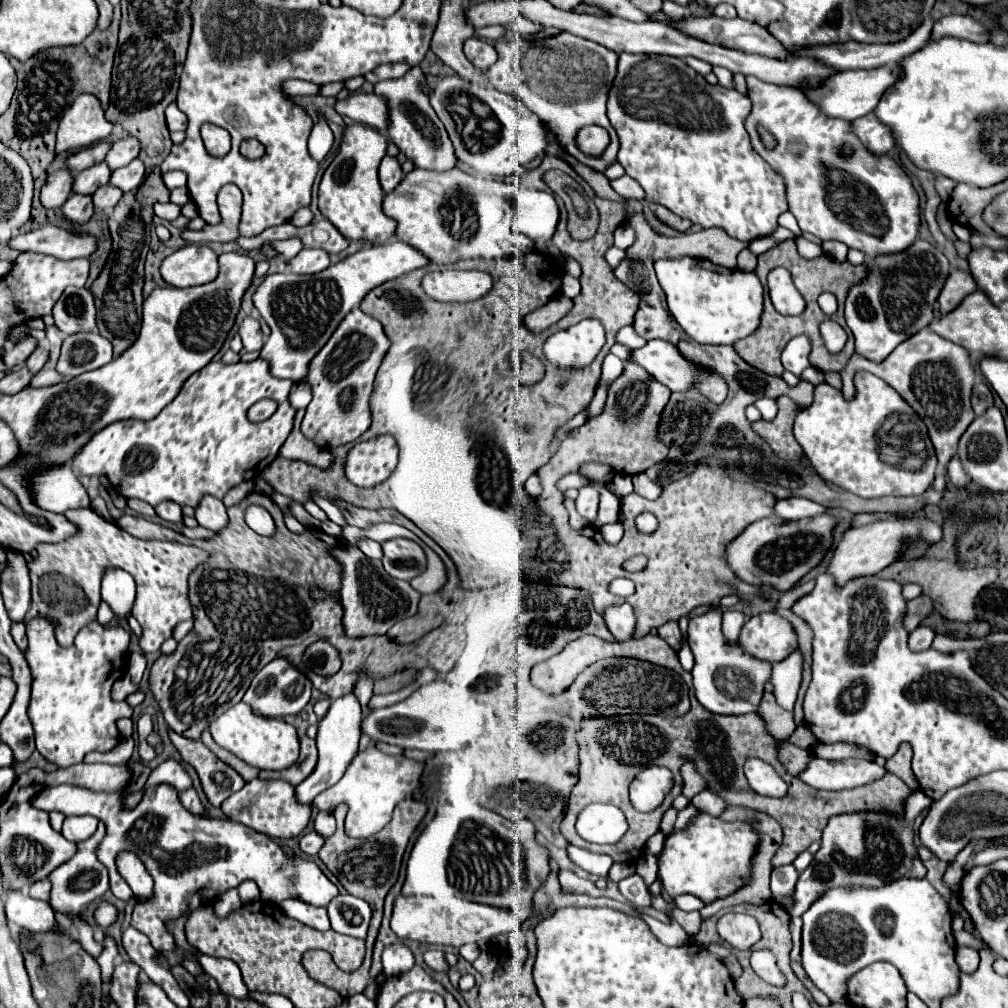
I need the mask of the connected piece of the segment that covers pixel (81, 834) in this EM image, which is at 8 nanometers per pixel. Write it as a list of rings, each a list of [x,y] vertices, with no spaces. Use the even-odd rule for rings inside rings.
[[[90,815],[68,816],[62,826],[62,836],[70,842],[82,842],[96,832],[98,820]]]

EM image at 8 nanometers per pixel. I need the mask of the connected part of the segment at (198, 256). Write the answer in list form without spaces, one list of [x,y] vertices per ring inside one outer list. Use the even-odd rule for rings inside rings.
[[[186,244],[164,258],[160,274],[176,288],[200,286],[218,276],[218,258],[206,244]]]

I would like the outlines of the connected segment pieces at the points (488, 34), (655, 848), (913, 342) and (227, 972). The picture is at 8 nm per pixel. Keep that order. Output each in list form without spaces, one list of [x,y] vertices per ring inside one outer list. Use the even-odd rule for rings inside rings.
[[[486,26],[486,28],[478,28],[476,36],[480,38],[490,38],[490,40],[498,40],[502,36],[506,36],[506,30],[502,26]]]
[[[656,832],[656,834],[648,840],[648,844],[646,844],[646,852],[650,852],[650,854],[654,854],[654,856],[656,856],[656,854],[662,850],[664,840],[666,840],[666,836],[664,836],[662,832]]]
[[[924,328],[918,334],[904,340],[902,344],[898,344],[890,352],[890,356],[882,362],[866,360],[864,356],[858,356],[854,352],[846,368],[840,372],[844,384],[842,392],[846,398],[854,396],[852,380],[856,370],[872,372],[874,376],[888,382],[898,394],[902,394],[902,398],[916,410],[916,414],[928,426],[930,440],[936,448],[938,464],[944,468],[950,462],[950,458],[956,454],[960,436],[974,420],[974,412],[970,406],[970,396],[974,386],[974,366],[970,362],[970,352],[966,352],[966,348],[954,342],[940,338],[936,332],[930,332],[930,328]]]
[[[196,954],[204,972],[210,974],[220,990],[228,996],[234,996],[238,1000],[250,1000],[250,992],[242,980],[242,974],[240,974],[240,968],[232,962],[232,960],[224,960],[224,958],[212,958],[212,956],[206,956],[206,954]]]

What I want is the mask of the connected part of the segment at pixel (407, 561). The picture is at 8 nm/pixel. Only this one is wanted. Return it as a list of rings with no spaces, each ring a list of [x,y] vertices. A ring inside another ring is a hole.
[[[394,538],[382,544],[384,558],[382,564],[386,572],[400,580],[412,580],[426,570],[426,554],[422,546],[414,540]]]

